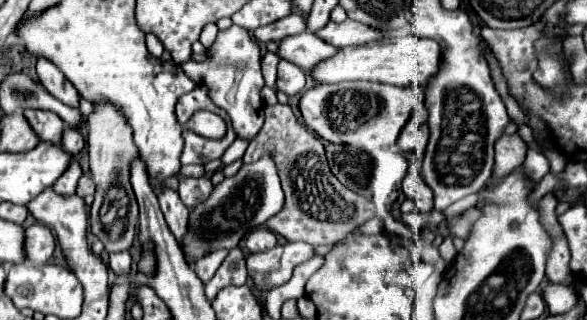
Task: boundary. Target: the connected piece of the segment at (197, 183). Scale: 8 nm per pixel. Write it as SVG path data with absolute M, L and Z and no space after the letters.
M201 175L201 177L181 177L179 179L179 195L181 195L181 201L193 209L197 203L205 201L211 193L213 185L211 185L211 179Z

